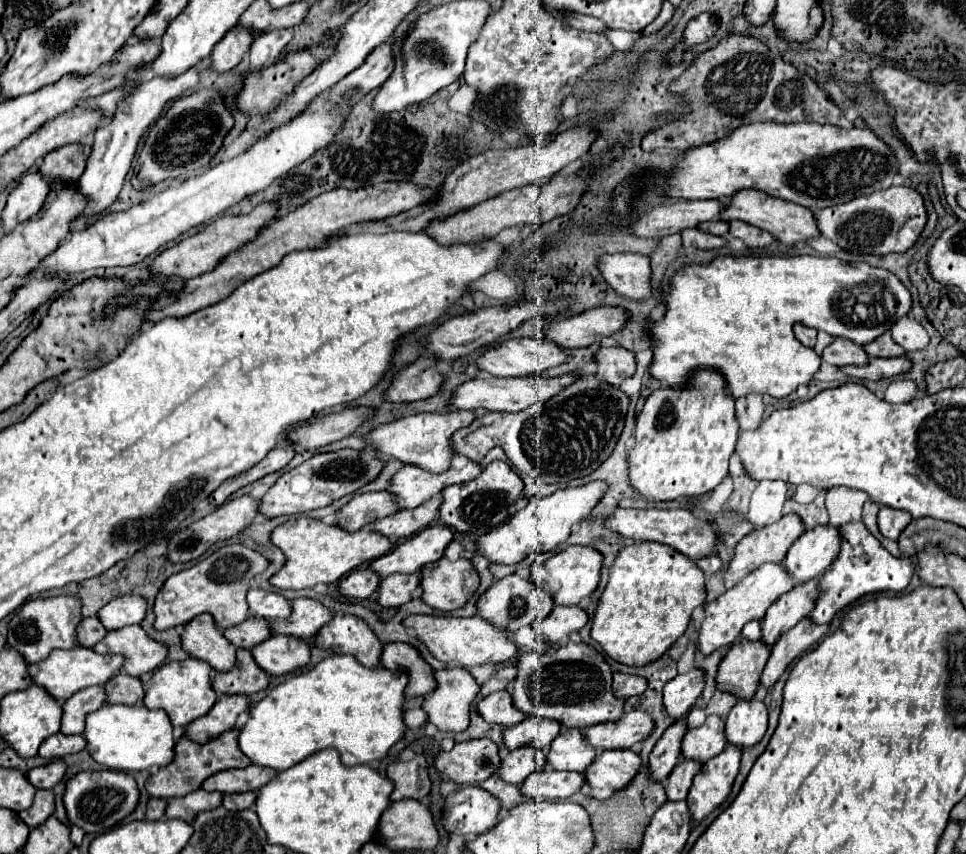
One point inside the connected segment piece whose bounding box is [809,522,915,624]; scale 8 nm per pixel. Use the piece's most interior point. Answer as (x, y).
(863, 565)

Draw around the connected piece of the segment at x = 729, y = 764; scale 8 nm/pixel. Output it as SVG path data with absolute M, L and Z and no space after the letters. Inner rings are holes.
M725 746L723 754L701 766L687 796L687 806L693 822L703 822L717 806L729 798L735 776L739 772L739 760L741 750L735 750L735 746Z

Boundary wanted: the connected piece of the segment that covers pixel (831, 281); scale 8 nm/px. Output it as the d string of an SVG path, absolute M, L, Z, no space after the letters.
M715 256L709 264L687 264L671 276L671 288L665 294L665 314L661 320L647 324L647 334L653 342L649 372L655 380L679 390L689 384L689 376L695 370L707 368L721 372L733 398L747 394L783 398L795 392L799 384L808 384L821 364L815 350L803 346L795 337L792 327L797 322L865 346L887 332L909 308L911 294L899 278L865 262L843 262L831 256Z

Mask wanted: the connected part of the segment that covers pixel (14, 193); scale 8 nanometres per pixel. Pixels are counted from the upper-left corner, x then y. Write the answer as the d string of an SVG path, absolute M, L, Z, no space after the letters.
M39 172L25 174L15 190L11 190L7 198L7 206L3 210L3 232L9 234L19 222L33 218L41 208L49 194L47 182L39 178Z

